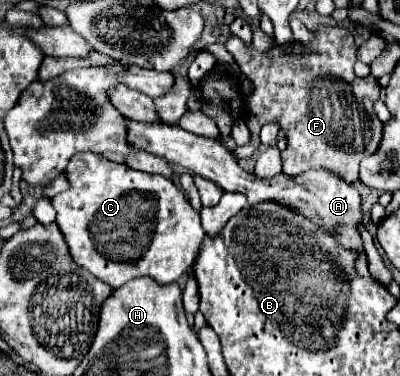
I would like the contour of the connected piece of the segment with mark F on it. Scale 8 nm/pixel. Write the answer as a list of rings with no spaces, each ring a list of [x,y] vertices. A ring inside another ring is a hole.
[[[335,25],[335,27],[321,27],[309,45],[291,43],[287,47],[271,47],[267,51],[253,49],[249,53],[243,41],[231,35],[225,41],[225,47],[235,57],[235,63],[239,65],[243,75],[253,83],[253,93],[247,97],[245,103],[249,111],[249,117],[245,119],[247,127],[251,129],[251,119],[259,119],[257,125],[279,123],[281,131],[287,137],[287,149],[281,155],[283,173],[293,177],[309,169],[329,169],[347,183],[357,181],[359,161],[377,149],[383,123],[371,111],[375,99],[379,97],[379,85],[375,77],[359,79],[353,73],[353,65],[357,61],[357,47],[353,35],[345,27]]]

